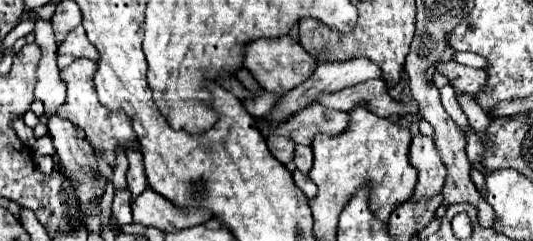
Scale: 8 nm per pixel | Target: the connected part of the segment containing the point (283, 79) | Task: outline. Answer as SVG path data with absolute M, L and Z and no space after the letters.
M281 35L277 39L263 37L249 41L243 51L243 67L251 71L251 75L263 89L283 95L285 91L301 85L313 73L313 67L317 67L317 63L311 55L307 55L307 51L301 47L299 41L295 41L289 35Z

